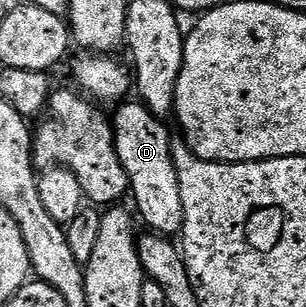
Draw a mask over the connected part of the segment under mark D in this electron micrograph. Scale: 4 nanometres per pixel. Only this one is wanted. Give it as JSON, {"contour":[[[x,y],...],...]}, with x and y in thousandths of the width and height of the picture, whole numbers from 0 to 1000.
{"contour":[[[402,332],[369,365],[376,423],[376,485],[382,515],[395,515],[395,541],[408,541],[408,567],[425,635],[441,635],[441,664],[454,674],[451,713],[471,746],[497,759],[572,775],[598,752],[605,684],[592,658],[592,593],[578,593],[578,541],[565,528],[559,476],[565,446],[552,420],[533,407],[523,381],[500,375],[493,355],[464,332],[415,339]]]}

